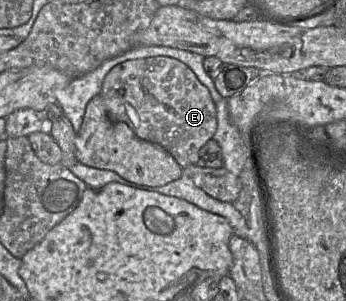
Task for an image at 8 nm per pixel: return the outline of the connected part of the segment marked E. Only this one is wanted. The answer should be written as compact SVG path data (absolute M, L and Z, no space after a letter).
M168 56L128 60L113 67L105 76L100 93L113 122L124 122L142 140L160 145L185 168L196 165L198 152L217 130L217 110L209 90L183 62Z

